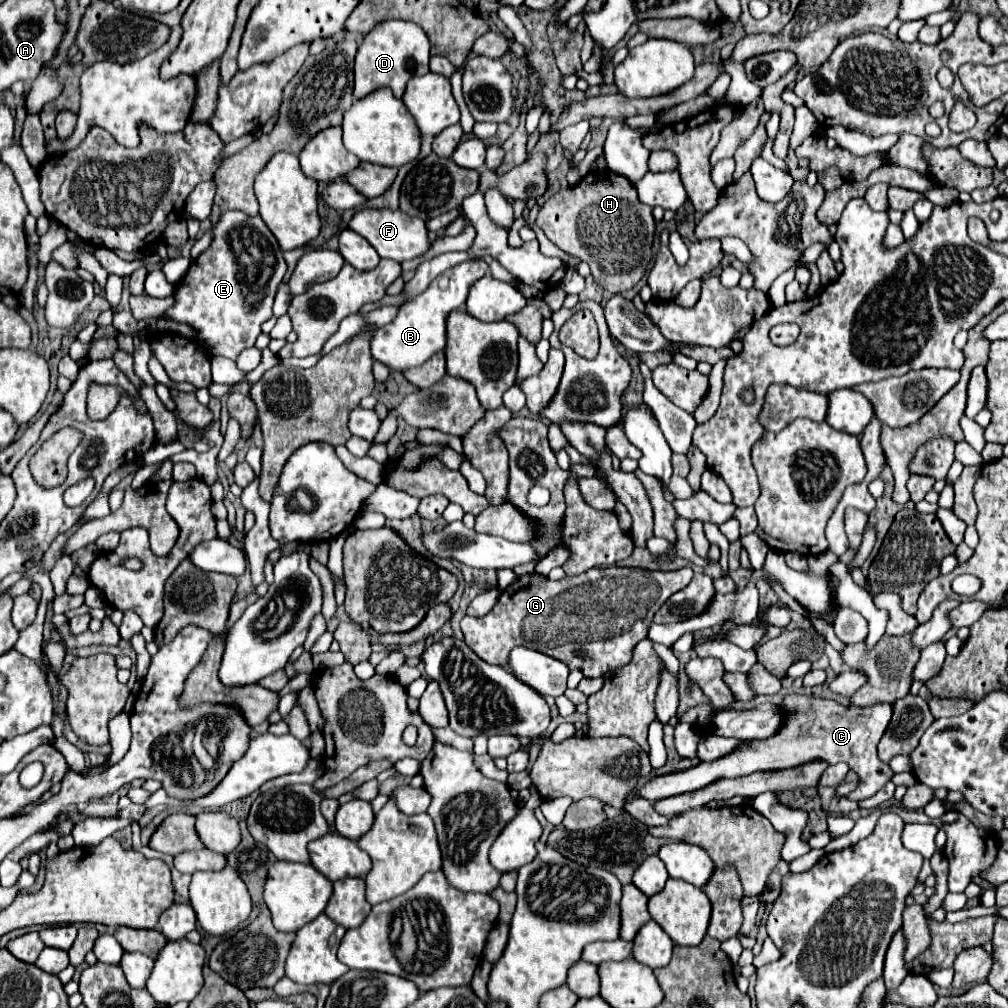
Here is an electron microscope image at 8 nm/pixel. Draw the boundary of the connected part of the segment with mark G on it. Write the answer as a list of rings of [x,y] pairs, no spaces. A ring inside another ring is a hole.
[[[591,568],[579,576],[565,576],[561,580],[549,580],[541,574],[529,574],[517,578],[509,588],[505,588],[497,604],[481,618],[465,616],[461,620],[461,630],[465,634],[465,644],[485,662],[507,666],[509,652],[517,646],[539,650],[551,658],[565,662],[571,670],[581,670],[587,678],[599,678],[613,668],[621,668],[631,660],[633,648],[645,638],[655,612],[663,602],[685,588],[693,578],[691,568],[681,568],[677,572],[649,572],[641,568]]]

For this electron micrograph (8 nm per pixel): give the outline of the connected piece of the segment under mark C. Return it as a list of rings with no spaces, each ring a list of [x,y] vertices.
[[[787,694],[781,702],[781,712],[785,716],[781,724],[781,732],[771,736],[769,740],[747,740],[737,746],[733,752],[713,760],[713,762],[699,762],[687,770],[663,774],[651,778],[641,788],[633,790],[631,794],[647,798],[651,802],[701,790],[721,778],[741,778],[753,772],[767,772],[767,770],[783,770],[795,768],[801,764],[809,764],[813,760],[825,760],[827,764],[845,762],[849,768],[859,776],[857,788],[849,794],[849,800],[863,800],[873,796],[885,782],[891,780],[893,772],[888,764],[879,760],[877,745],[889,720],[891,720],[891,704],[873,704],[865,708],[843,706],[835,700],[825,700],[819,696],[805,696],[805,694]]]

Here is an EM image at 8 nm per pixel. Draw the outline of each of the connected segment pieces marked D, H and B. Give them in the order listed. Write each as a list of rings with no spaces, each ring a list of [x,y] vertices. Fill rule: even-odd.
[[[387,20],[373,28],[355,56],[355,88],[353,96],[365,98],[377,88],[389,86],[397,98],[403,96],[405,86],[411,76],[423,76],[429,72],[429,38],[413,22],[405,20]]]
[[[609,170],[589,172],[577,186],[553,194],[541,206],[535,224],[563,252],[587,262],[595,282],[611,294],[631,290],[651,262],[655,238],[651,208],[639,202],[629,180]]]
[[[465,260],[453,268],[449,268],[449,272],[437,276],[429,288],[425,292],[421,292],[421,296],[415,296],[413,300],[405,302],[397,316],[391,320],[391,324],[379,328],[371,338],[369,338],[369,346],[371,346],[371,356],[379,362],[383,362],[385,366],[389,366],[391,370],[407,370],[411,366],[421,366],[423,362],[427,362],[435,352],[445,348],[445,320],[449,316],[451,310],[463,308],[465,300],[467,300],[467,292],[469,286],[479,280],[481,276],[488,273],[489,266],[485,262],[477,262],[477,260]]]

